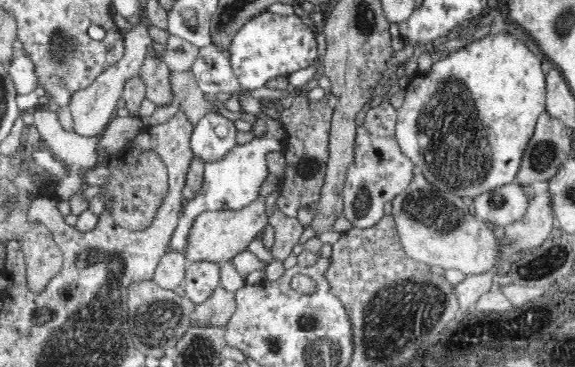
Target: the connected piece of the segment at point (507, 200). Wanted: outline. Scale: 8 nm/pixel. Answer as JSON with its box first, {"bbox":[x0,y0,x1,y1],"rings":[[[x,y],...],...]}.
{"bbox":[473,184,527,226],"rings":[[[507,184],[473,198],[475,218],[497,224],[497,226],[525,216],[523,214],[527,208],[525,204],[527,204],[527,198],[517,184]]]}

